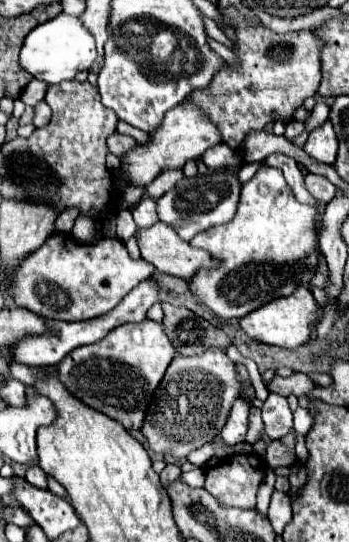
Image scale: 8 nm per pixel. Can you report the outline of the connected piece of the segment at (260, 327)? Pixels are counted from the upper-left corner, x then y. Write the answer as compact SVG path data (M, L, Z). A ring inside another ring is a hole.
M301 285L289 297L273 299L269 305L263 305L261 309L255 309L253 313L245 315L243 319L239 319L239 325L253 341L277 345L277 347L285 347L285 349L295 349L309 341L309 335L311 335L309 321L315 313L317 313L317 303L315 303L311 291Z

